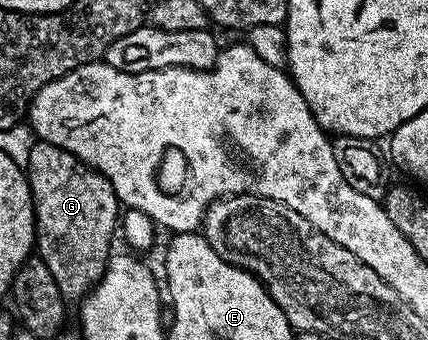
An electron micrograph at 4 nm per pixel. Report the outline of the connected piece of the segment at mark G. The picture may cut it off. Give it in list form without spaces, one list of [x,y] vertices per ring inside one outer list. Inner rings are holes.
[[[41,141],[35,142],[35,147],[30,151],[30,171],[28,170],[28,178],[30,180],[30,192],[34,198],[34,222],[36,224],[36,251],[37,254],[46,262],[48,269],[52,269],[52,277],[56,277],[56,285],[60,289],[60,293],[67,300],[81,300],[83,297],[90,294],[94,290],[94,285],[102,280],[102,274],[106,272],[106,263],[109,261],[112,254],[110,242],[113,241],[114,235],[116,239],[116,228],[120,223],[120,204],[116,193],[112,189],[110,182],[104,178],[98,171],[93,171],[91,167],[81,163],[76,156],[68,153],[64,149],[60,149],[51,143]]]

